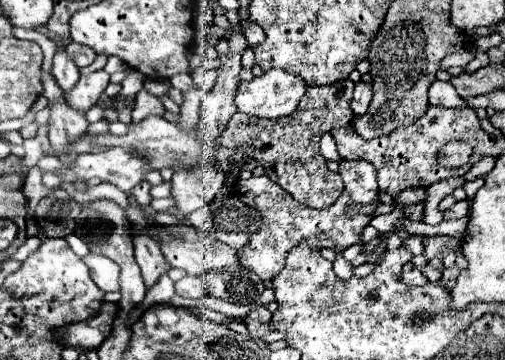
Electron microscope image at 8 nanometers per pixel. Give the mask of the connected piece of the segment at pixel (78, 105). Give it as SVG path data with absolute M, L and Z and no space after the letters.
M105 70L81 76L75 87L65 94L65 100L77 112L85 113L99 102L107 84L109 84L109 74Z

